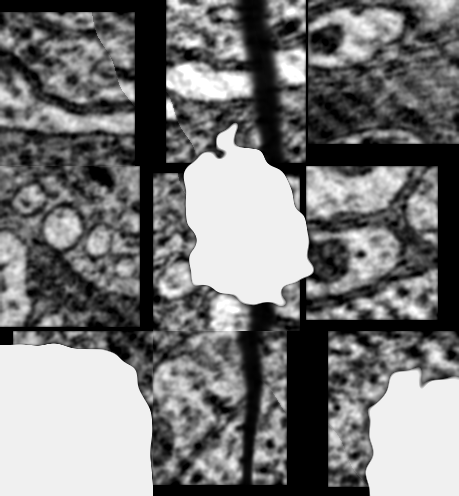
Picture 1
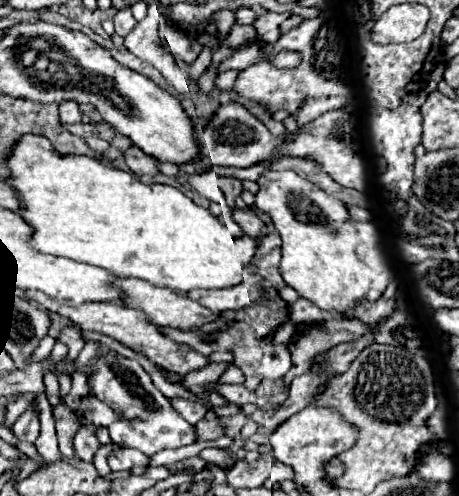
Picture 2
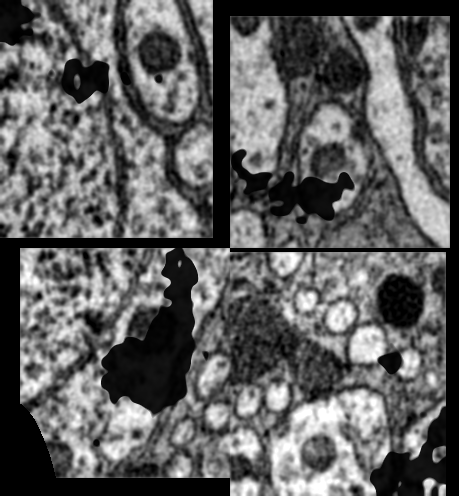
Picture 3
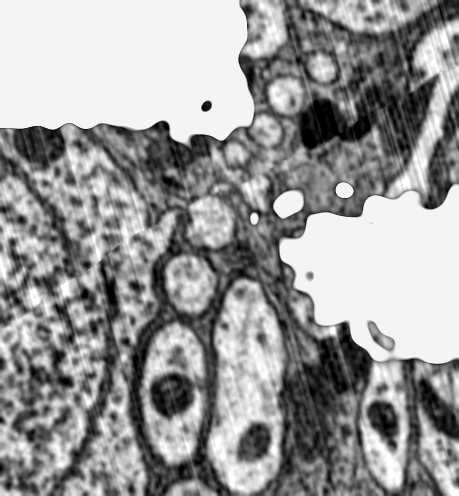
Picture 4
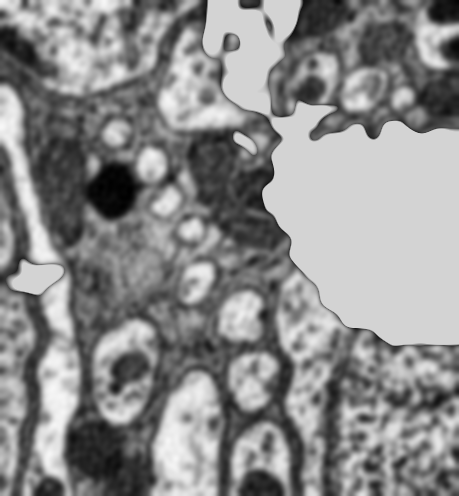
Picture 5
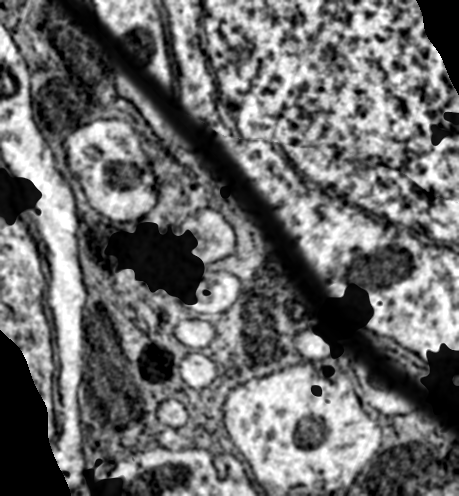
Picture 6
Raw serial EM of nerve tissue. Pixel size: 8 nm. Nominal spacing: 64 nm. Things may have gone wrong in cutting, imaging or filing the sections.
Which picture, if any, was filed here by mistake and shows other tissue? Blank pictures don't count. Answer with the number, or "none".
2

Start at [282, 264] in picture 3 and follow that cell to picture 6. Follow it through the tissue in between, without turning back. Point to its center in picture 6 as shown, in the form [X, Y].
[203, 236]

